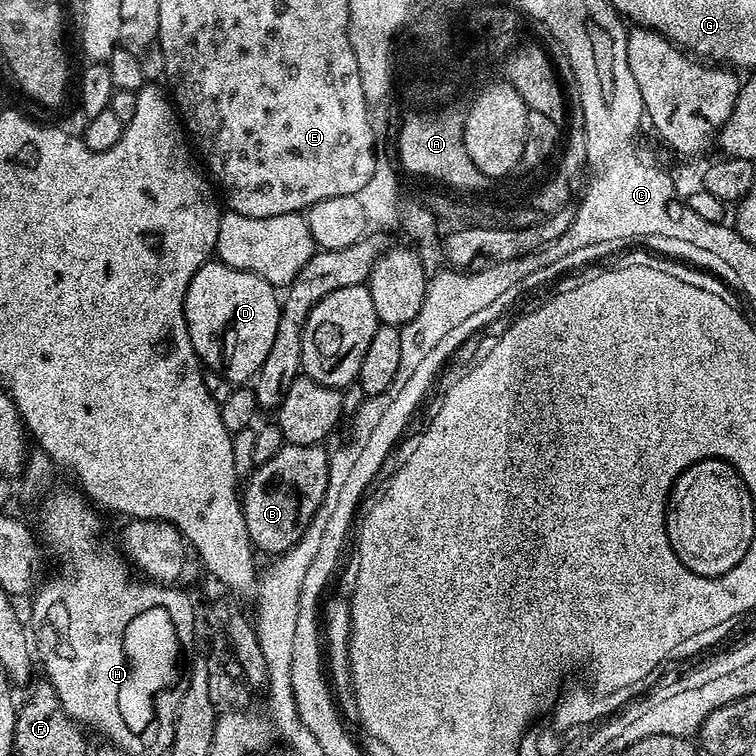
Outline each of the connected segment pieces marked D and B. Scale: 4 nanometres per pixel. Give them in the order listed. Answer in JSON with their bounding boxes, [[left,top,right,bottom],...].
[[184,258,280,386],[239,442,329,554]]

